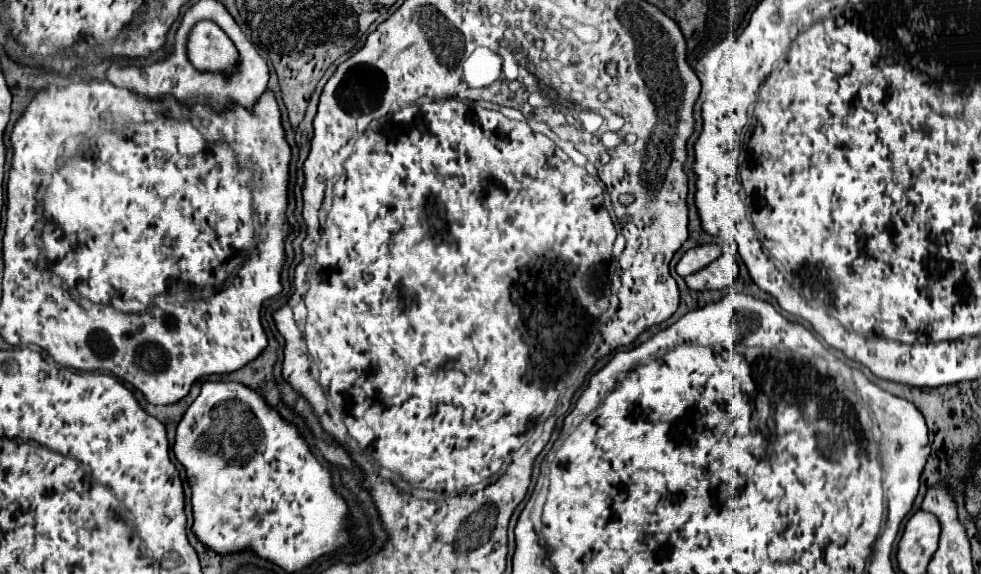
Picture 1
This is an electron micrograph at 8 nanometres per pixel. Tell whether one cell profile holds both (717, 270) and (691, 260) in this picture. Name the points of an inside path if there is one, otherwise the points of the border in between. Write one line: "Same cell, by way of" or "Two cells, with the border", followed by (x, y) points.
Two cells, with the border (684, 278), (707, 267), (721, 255)

